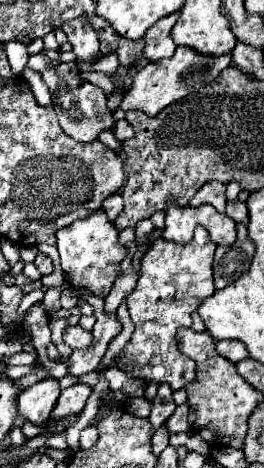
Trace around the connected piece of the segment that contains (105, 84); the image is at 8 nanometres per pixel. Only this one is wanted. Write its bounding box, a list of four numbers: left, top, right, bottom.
[80,72,114,95]

